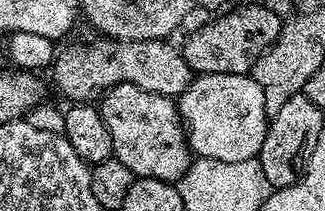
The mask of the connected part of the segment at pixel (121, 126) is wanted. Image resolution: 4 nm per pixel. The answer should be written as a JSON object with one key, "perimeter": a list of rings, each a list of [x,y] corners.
{"perimeter":[[[129,84],[113,85],[102,93],[101,99],[103,101],[98,101],[97,107],[113,137],[114,159],[125,162],[137,178],[178,182],[193,159],[178,103],[172,97]]]}

